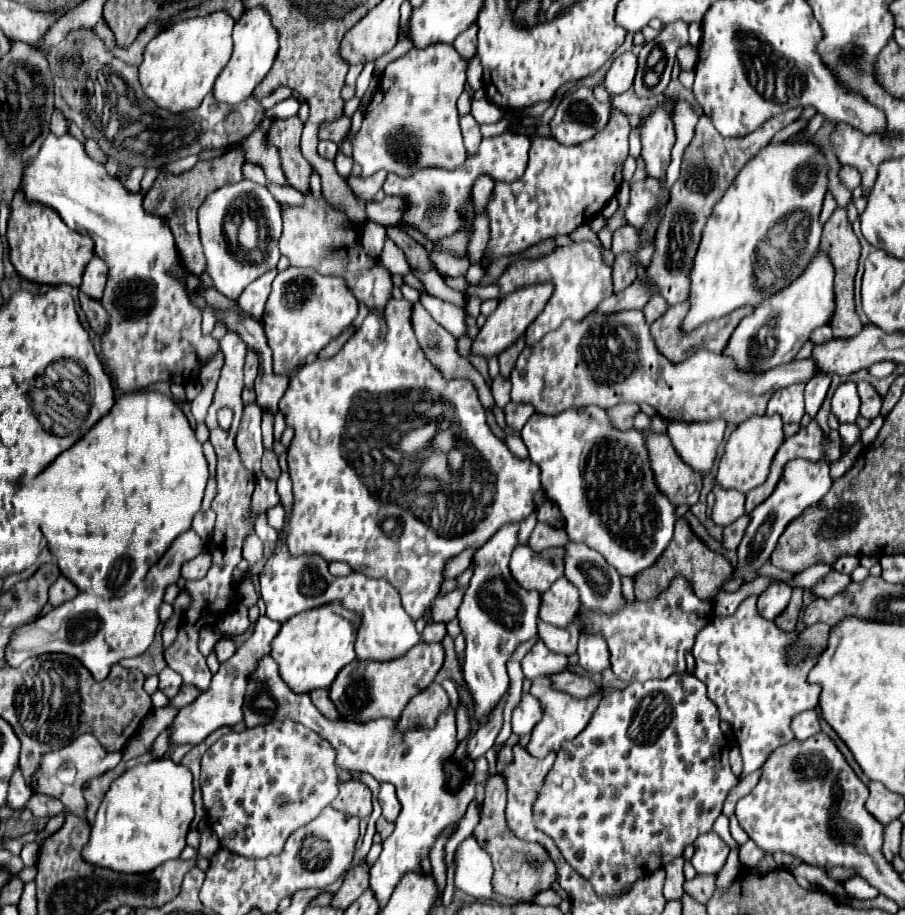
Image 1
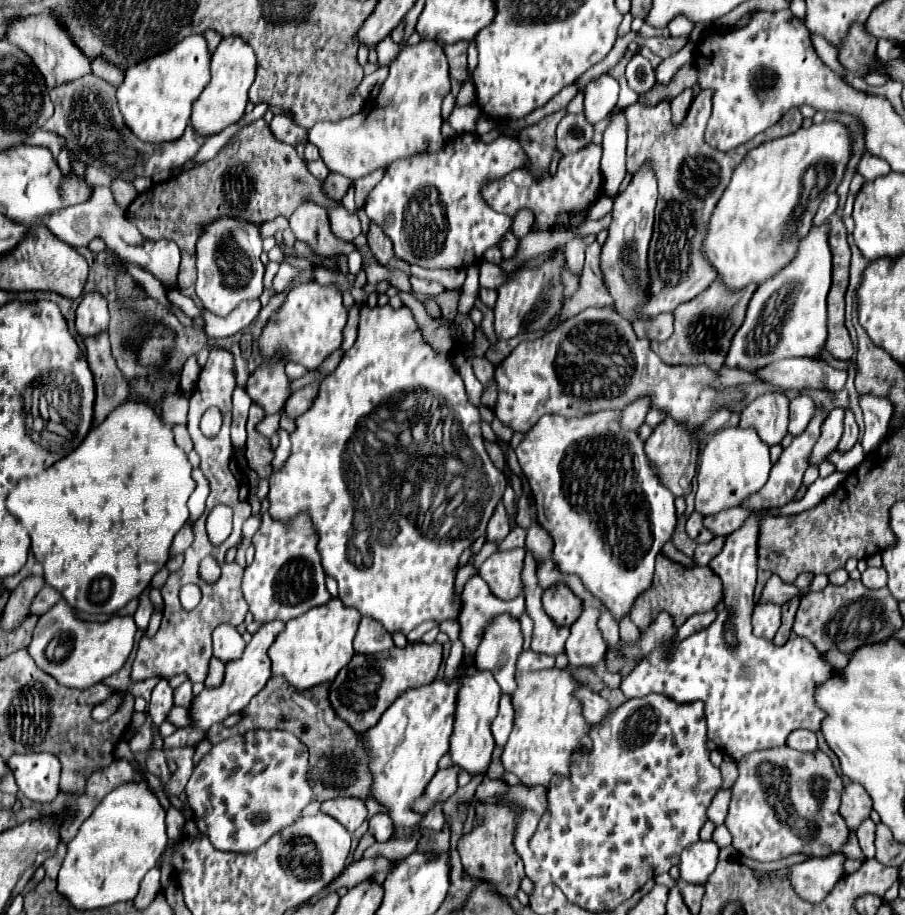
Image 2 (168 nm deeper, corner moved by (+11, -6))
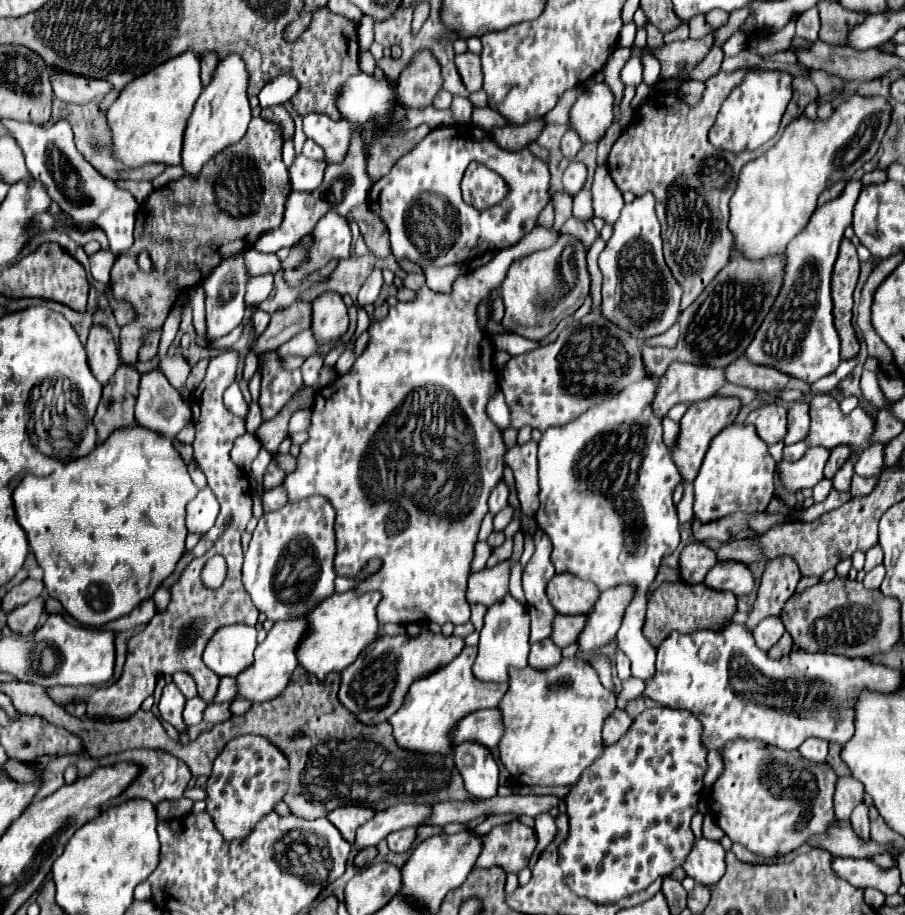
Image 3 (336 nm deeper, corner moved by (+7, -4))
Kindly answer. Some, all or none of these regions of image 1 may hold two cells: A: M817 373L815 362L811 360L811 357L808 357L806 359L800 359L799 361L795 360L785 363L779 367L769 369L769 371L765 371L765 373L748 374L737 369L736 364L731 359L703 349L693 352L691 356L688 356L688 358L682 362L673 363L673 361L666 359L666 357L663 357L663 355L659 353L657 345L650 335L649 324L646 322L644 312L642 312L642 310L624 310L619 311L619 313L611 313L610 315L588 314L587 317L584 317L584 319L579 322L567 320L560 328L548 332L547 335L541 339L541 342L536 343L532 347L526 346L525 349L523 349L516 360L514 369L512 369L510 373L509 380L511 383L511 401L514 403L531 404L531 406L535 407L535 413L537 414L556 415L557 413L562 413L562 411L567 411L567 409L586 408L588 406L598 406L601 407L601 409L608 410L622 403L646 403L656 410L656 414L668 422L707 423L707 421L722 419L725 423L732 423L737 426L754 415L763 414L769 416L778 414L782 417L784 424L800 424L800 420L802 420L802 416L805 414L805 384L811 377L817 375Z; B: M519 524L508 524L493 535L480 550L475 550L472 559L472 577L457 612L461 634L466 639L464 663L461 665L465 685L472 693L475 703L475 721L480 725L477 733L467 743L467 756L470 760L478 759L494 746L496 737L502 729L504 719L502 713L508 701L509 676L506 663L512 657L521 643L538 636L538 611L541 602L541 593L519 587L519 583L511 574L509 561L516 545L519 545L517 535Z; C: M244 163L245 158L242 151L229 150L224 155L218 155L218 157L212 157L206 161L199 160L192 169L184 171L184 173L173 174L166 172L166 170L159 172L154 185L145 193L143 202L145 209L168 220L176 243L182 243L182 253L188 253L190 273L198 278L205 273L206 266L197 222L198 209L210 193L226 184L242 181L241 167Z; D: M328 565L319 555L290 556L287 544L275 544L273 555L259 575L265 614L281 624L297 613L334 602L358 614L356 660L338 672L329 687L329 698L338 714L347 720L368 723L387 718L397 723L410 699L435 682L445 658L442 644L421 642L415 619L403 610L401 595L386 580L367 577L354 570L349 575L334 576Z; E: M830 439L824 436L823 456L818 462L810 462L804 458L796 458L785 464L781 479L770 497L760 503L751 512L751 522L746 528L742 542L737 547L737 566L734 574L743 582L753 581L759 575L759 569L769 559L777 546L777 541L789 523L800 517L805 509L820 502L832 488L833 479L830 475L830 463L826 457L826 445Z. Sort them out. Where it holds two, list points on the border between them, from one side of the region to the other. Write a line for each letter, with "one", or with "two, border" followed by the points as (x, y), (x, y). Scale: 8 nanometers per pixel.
A: two, border (804, 384), (796, 382), (779, 387), (767, 400), (765, 413)
B: two, border (507, 692), (489, 711), (480, 725)
C: one
D: two, border (420, 642), (396, 658), (383, 659), (381, 661), (376, 659), (356, 660)
E: one

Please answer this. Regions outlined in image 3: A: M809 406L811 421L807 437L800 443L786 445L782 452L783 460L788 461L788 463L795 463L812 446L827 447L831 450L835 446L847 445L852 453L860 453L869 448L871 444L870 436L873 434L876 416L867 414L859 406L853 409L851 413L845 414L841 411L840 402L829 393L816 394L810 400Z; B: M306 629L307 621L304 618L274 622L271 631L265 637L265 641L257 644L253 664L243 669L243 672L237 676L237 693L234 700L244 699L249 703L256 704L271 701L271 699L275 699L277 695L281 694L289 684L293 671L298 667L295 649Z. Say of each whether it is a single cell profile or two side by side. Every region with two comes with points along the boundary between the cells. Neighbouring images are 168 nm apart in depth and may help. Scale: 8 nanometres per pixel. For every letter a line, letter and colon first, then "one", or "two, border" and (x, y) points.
A: one
B: one

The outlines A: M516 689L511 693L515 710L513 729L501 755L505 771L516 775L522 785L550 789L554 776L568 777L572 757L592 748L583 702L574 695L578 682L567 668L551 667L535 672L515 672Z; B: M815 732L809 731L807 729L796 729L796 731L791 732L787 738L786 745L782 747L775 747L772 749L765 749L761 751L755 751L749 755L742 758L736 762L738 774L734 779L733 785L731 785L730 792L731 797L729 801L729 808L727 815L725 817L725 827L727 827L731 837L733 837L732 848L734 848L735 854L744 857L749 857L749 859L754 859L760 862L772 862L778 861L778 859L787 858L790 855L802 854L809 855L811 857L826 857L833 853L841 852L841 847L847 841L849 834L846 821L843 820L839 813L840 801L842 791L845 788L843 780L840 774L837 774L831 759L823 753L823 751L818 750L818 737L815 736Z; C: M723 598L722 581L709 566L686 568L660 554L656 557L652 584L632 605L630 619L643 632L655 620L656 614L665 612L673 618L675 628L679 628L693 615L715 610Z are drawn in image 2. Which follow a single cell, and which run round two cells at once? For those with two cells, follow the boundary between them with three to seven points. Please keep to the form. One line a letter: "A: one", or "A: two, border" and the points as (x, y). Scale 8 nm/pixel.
A: one
B: two, border (786, 745), (802, 752), (817, 750)
C: one

